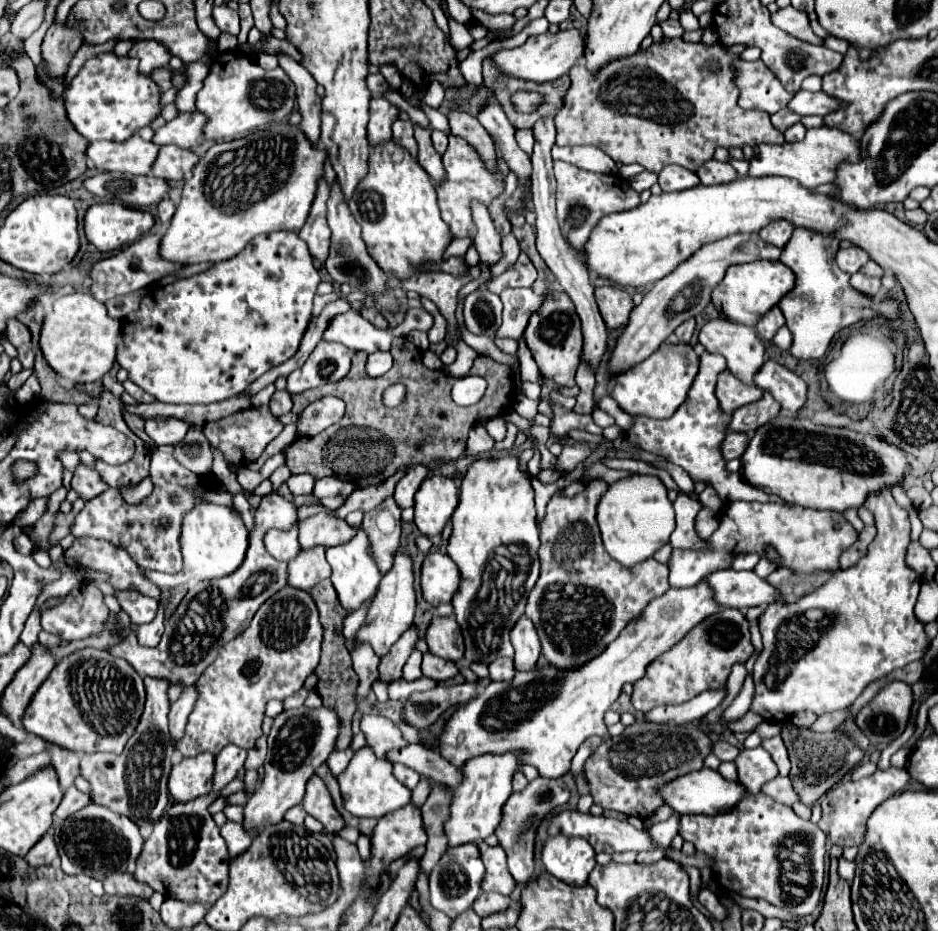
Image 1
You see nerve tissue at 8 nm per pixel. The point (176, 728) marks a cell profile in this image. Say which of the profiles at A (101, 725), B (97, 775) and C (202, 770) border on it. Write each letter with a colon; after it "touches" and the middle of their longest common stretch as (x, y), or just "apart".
A: apart
B: touches (168, 725)
C: apart

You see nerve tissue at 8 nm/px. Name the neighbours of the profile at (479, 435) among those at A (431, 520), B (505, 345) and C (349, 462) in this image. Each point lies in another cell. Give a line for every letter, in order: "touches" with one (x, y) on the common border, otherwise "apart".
A: apart
B: apart
C: touches (466, 438)

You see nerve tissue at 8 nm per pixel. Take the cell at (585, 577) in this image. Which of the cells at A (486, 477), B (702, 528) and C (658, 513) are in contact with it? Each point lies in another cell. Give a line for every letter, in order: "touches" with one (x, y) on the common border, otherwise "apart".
A: touches (540, 567)
B: apart
C: touches (602, 541)

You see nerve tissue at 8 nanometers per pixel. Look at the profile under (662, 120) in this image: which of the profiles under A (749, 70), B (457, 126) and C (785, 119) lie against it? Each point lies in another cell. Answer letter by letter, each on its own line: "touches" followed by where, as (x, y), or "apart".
A: touches (738, 93)
B: apart
C: touches (773, 125)

